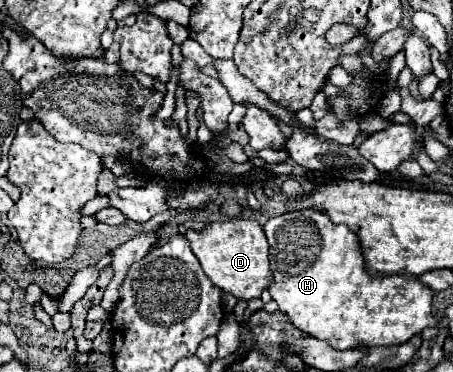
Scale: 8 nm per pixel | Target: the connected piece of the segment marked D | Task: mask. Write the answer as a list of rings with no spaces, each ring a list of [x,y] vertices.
[[[232,218],[232,220],[212,222],[198,232],[188,230],[186,238],[190,240],[192,252],[200,260],[204,274],[222,292],[228,292],[238,300],[252,300],[260,298],[262,290],[270,286],[272,272],[268,262],[268,242],[262,226],[256,220]]]

